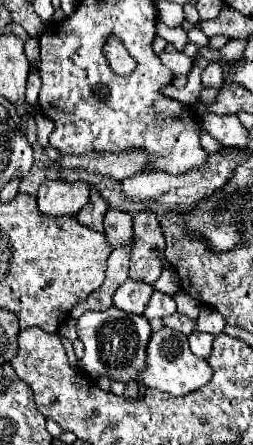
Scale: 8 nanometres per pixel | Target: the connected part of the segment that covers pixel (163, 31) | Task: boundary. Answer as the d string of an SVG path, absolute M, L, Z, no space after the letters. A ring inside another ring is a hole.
M157 22L156 35L173 44L176 50L180 52L188 43L187 33L181 26L170 28L161 22Z

